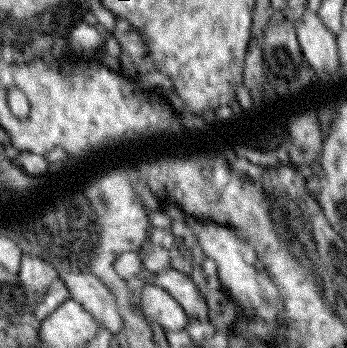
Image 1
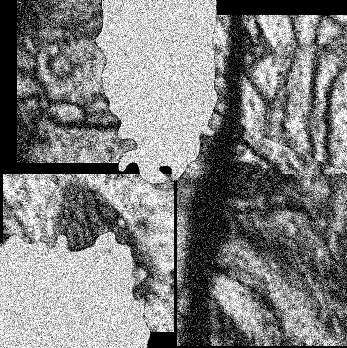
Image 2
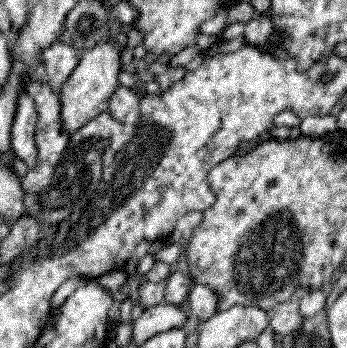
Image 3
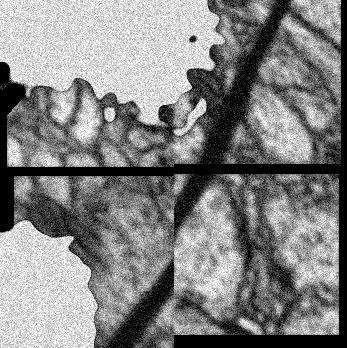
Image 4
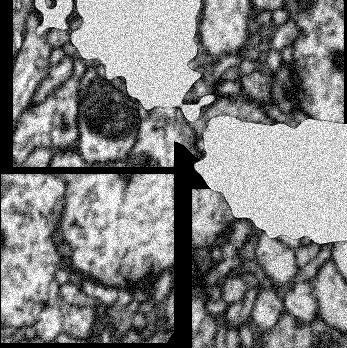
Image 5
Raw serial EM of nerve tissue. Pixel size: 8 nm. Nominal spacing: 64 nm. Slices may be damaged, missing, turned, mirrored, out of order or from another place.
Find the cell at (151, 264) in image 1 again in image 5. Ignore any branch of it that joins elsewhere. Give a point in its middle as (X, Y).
(268, 306)

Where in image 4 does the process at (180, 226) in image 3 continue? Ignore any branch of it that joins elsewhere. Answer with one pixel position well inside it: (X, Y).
(168, 203)

